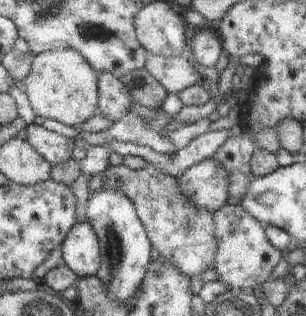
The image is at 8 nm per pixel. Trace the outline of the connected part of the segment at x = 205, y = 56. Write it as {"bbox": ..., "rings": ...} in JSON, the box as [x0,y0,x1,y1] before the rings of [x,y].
{"bbox":[186,28,222,67],"rings":[[[193,28],[193,35],[186,47],[191,57],[205,67],[213,67],[217,63],[222,49],[217,34],[205,28]]]}

